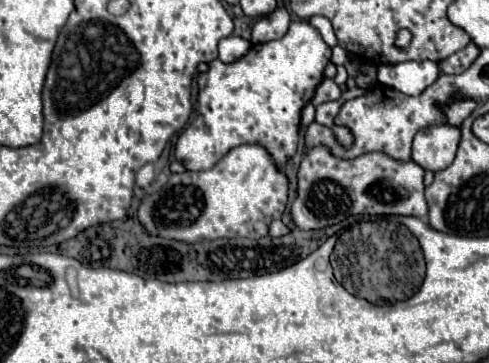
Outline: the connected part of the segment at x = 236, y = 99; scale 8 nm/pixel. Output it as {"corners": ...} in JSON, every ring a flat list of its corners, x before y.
{"corners":[[293,21,289,25,287,35,269,43,253,45,249,53,235,63,227,65,219,59,211,61,209,71,199,73,199,79,197,79,199,95,195,103,197,105,195,117,191,125,177,139,177,145,175,145,177,161,181,161,189,171,203,171,203,169,211,169,231,149,243,143,259,143,273,155,277,167,283,169,287,159,293,157,297,151,301,109,305,107,305,103,311,101,317,85,323,81,323,71,329,61,331,61,331,51,327,43,323,43,323,37,319,35,319,31,307,21]]}

